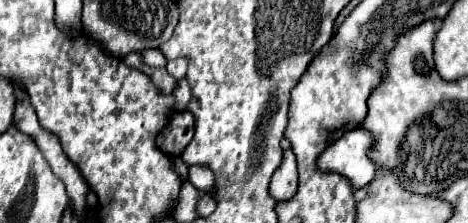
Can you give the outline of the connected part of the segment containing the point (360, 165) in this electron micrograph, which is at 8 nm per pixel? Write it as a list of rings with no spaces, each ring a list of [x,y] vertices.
[[[347,130],[339,140],[321,152],[317,168],[345,176],[353,190],[359,190],[375,178],[377,170],[377,166],[367,158],[367,146],[371,146],[371,134],[367,130]]]

